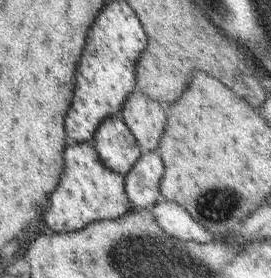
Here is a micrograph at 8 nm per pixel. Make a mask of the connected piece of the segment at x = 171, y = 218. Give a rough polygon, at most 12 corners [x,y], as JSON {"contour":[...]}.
{"contour":[[162,198],[153,208],[160,225],[186,242],[215,234],[182,204]]}

